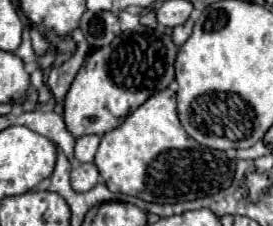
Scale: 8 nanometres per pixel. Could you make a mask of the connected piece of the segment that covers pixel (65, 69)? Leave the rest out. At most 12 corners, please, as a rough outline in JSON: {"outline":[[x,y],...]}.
{"outline":[[81,29],[71,37],[77,45],[69,61],[53,67],[49,89],[55,101],[67,95],[79,67],[89,55]]}

